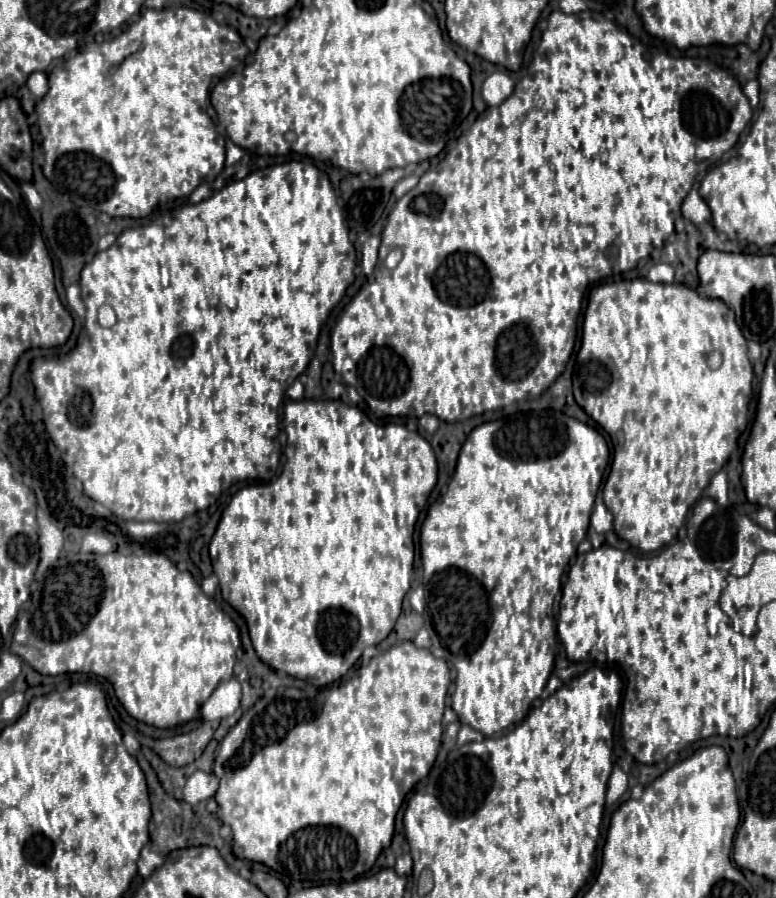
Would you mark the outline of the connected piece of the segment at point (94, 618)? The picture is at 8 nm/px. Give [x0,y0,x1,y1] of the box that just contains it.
[11,535,239,729]

